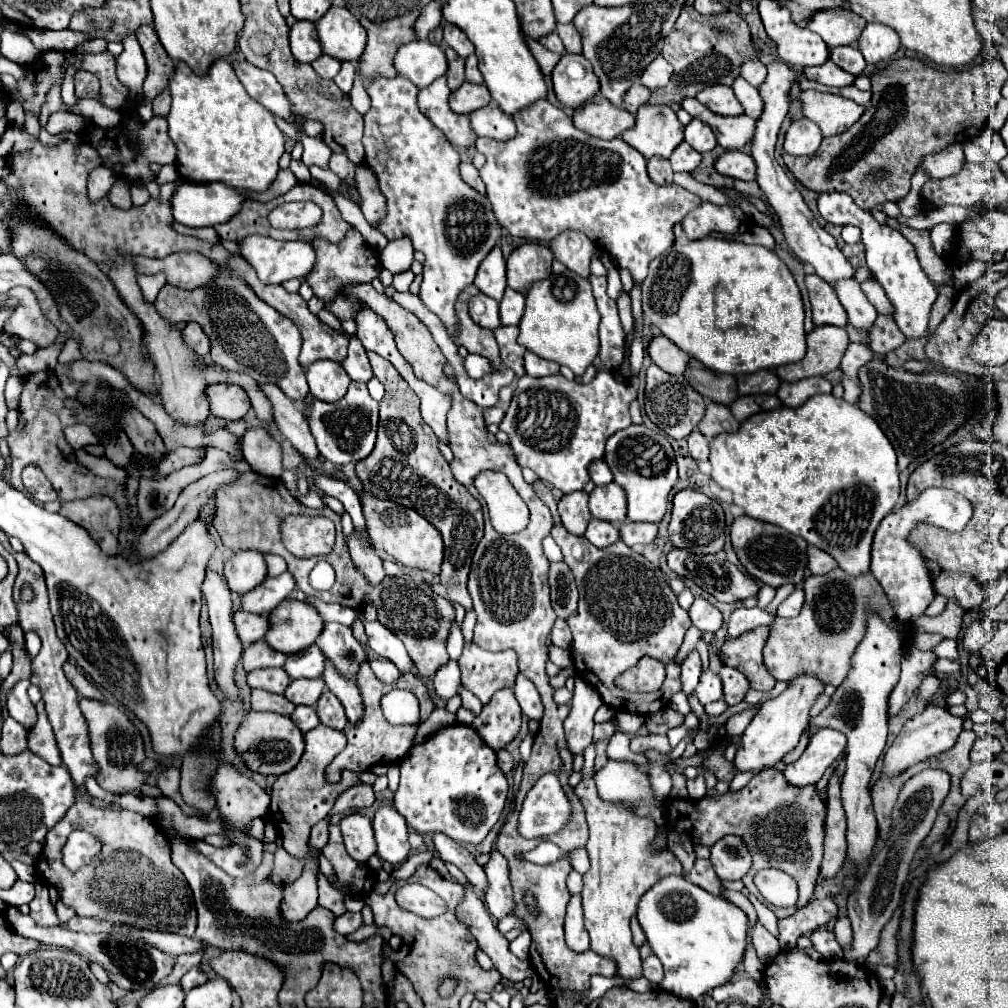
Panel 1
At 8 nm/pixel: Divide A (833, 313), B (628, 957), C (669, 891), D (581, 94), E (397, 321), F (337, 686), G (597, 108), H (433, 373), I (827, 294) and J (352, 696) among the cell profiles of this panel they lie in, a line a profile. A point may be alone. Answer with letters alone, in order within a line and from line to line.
A I
B
C
D
E H
F J
G

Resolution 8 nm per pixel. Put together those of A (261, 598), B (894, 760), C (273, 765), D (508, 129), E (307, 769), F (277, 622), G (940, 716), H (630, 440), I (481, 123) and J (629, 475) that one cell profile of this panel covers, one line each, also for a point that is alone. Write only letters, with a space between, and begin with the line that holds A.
A
B G
C
D I
E
F
H J

